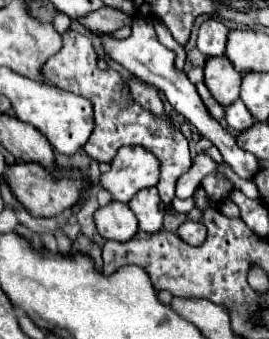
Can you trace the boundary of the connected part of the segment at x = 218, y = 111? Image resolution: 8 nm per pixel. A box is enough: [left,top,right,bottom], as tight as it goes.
[196,84,224,120]

